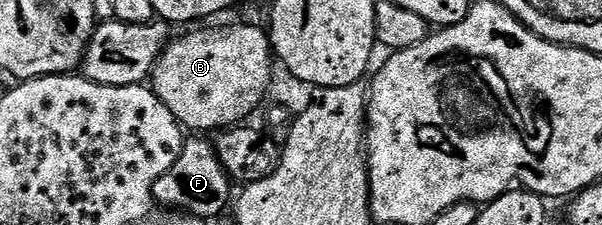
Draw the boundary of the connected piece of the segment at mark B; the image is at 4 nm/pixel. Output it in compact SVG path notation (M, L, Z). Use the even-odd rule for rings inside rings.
M211 26L177 38L155 61L149 82L180 126L191 132L231 128L246 123L247 117L264 105L273 63L271 40L264 27Z

